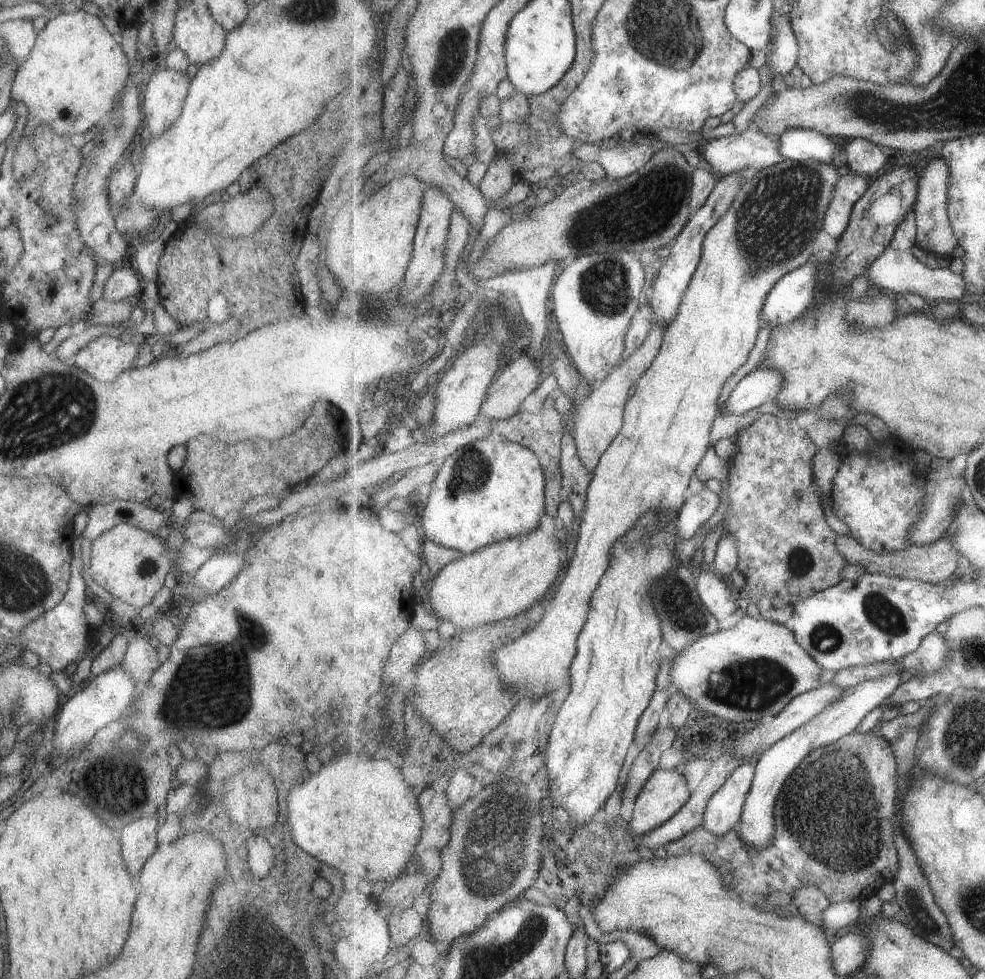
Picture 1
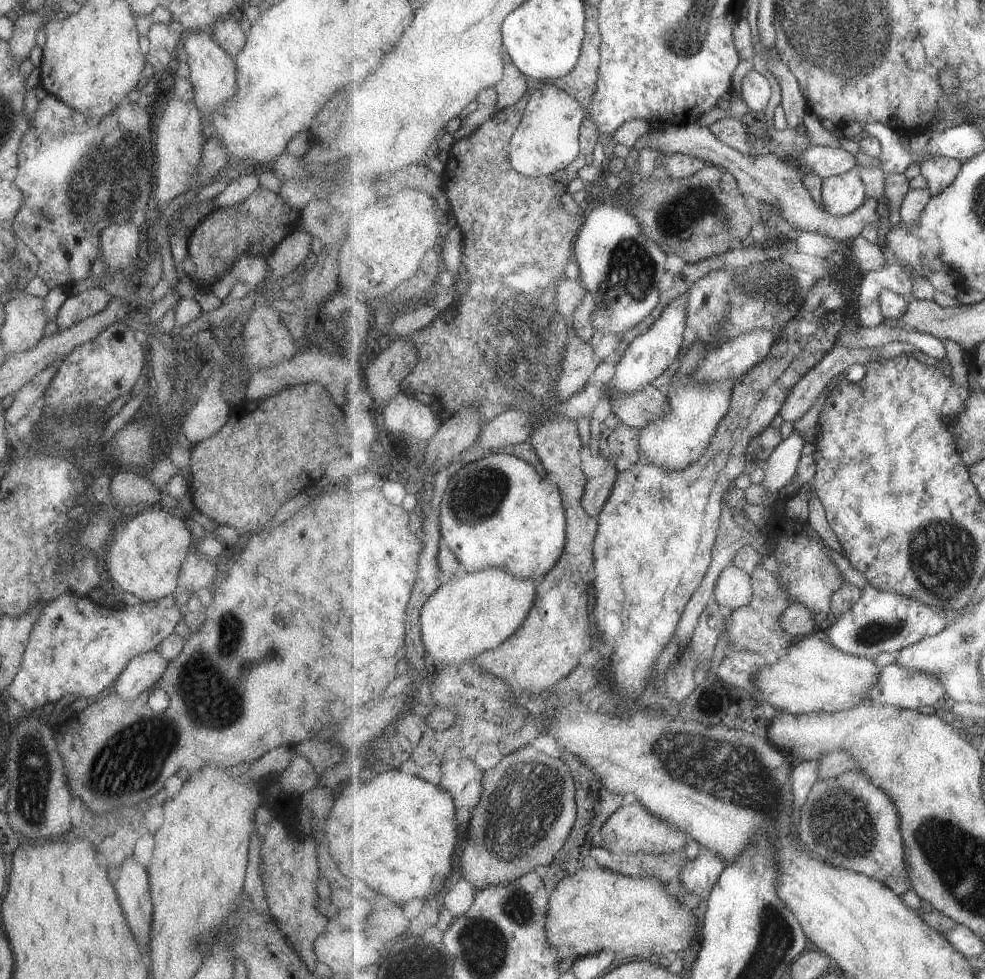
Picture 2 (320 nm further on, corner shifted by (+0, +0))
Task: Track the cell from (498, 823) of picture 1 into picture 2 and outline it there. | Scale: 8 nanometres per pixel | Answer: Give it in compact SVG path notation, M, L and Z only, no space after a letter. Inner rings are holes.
M529 744L509 753L499 764L486 773L474 761L461 759L443 761L442 779L439 785L447 789L456 800L456 807L471 811L466 843L462 850L461 867L479 892L489 885L506 885L517 880L529 871L541 870L550 865L567 844L567 839L577 820L577 802L575 802L575 780L567 762L553 758L545 752L537 752Z

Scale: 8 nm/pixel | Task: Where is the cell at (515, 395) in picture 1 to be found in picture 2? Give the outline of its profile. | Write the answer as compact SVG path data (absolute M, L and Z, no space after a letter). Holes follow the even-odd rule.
M579 336L573 338L573 344L569 344L569 354L565 354L562 363L564 370L558 380L558 397L569 400L583 391L589 378L603 361L595 358L595 350L589 341Z

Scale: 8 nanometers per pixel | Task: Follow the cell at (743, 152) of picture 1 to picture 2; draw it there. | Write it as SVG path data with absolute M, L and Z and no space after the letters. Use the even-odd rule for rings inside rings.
M811 146L794 157L801 170L814 172L825 180L827 177L840 175L857 166L857 158L845 148Z

